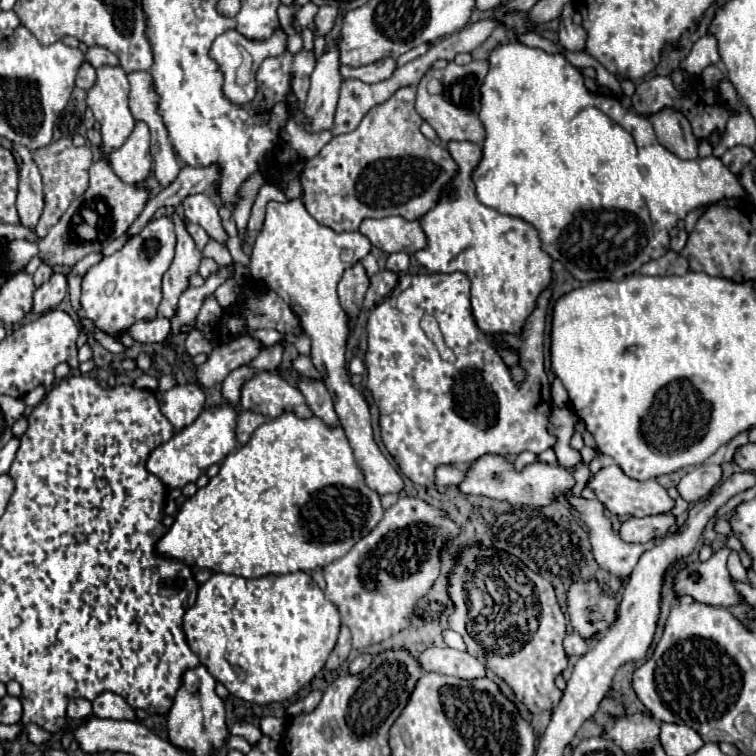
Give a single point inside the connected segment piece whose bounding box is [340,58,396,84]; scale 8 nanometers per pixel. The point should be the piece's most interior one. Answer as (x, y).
(383, 69)

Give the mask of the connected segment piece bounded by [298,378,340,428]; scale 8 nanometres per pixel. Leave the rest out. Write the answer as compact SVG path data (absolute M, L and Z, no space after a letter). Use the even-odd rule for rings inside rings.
M302 378L298 380L298 390L304 394L308 406L312 408L314 416L318 416L320 420L324 420L324 424L328 424L330 428L338 426L338 416L334 412L334 404L332 404L332 396L326 390L326 386L318 380L308 380Z

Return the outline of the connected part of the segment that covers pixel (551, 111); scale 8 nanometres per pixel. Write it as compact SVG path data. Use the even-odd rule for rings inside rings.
M508 42L498 44L490 52L488 64L488 76L480 86L480 122L484 124L486 138L482 158L472 172L478 200L500 214L530 222L538 230L544 252L560 260L574 278L582 282L600 278L622 280L669 250L668 232L690 210L746 194L736 176L718 158L682 160L668 152L658 144L646 116L624 108L612 95L589 91L582 82L582 72L562 54L548 54L540 48Z

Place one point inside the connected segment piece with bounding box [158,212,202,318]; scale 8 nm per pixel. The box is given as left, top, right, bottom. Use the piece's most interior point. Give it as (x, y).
(187, 259)

